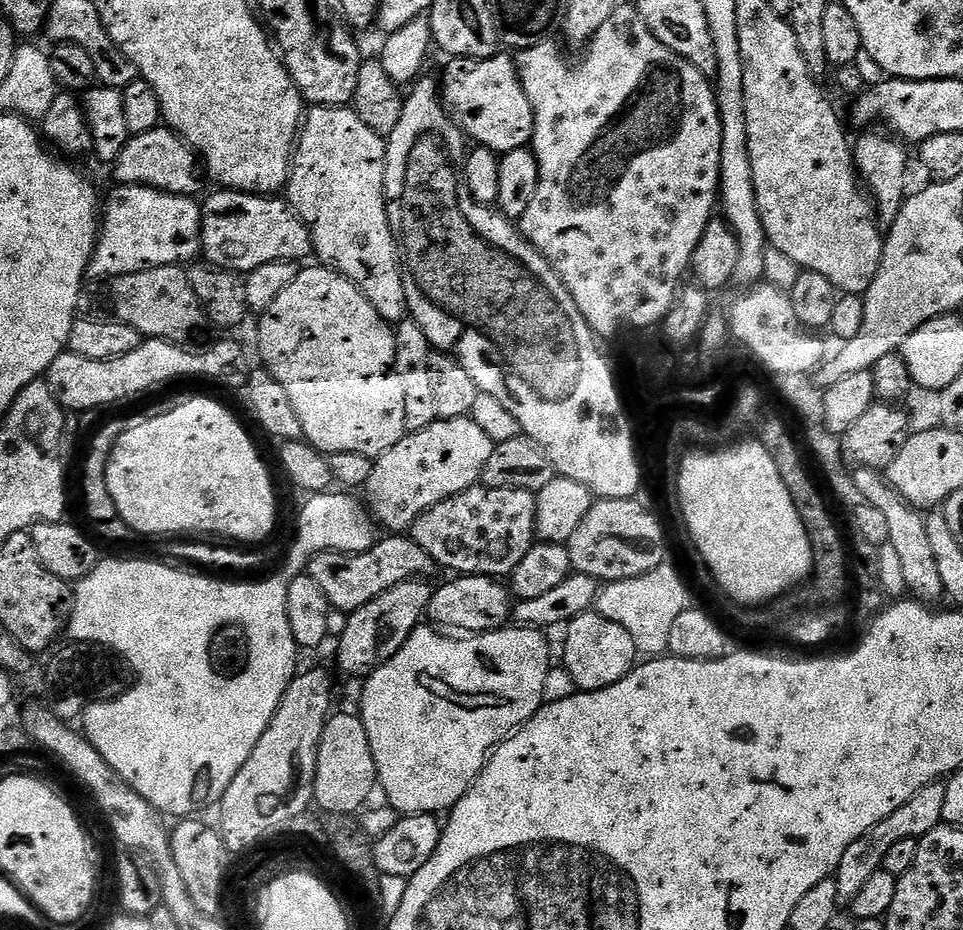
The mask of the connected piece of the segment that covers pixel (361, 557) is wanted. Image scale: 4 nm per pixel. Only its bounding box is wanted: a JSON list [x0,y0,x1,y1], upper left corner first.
[306,534,434,614]

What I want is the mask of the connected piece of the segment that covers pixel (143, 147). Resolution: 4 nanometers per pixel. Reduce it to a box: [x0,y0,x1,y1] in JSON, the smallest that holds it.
[114,126,201,198]

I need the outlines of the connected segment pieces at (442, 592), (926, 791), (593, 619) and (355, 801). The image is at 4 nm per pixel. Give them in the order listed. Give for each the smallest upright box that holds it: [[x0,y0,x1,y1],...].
[[426,576,514,634],[834,783,946,902],[562,612,639,692],[312,712,377,817]]

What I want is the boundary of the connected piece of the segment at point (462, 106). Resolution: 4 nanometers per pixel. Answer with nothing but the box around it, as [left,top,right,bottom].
[442,54,534,154]

